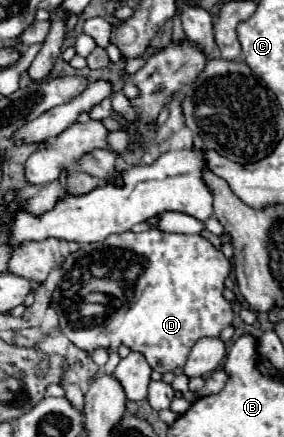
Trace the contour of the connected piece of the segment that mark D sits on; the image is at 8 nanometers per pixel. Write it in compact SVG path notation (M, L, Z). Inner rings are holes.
M146 230L140 234L122 232L108 236L104 242L86 244L66 258L64 276L52 294L52 306L60 316L62 334L78 348L86 352L104 348L110 352L126 344L130 350L142 352L152 370L162 374L174 372L186 364L196 340L202 336L218 336L232 324L232 304L222 296L230 268L230 260L198 234L186 236L162 230ZM92 292L96 292L96 300L88 296Z

